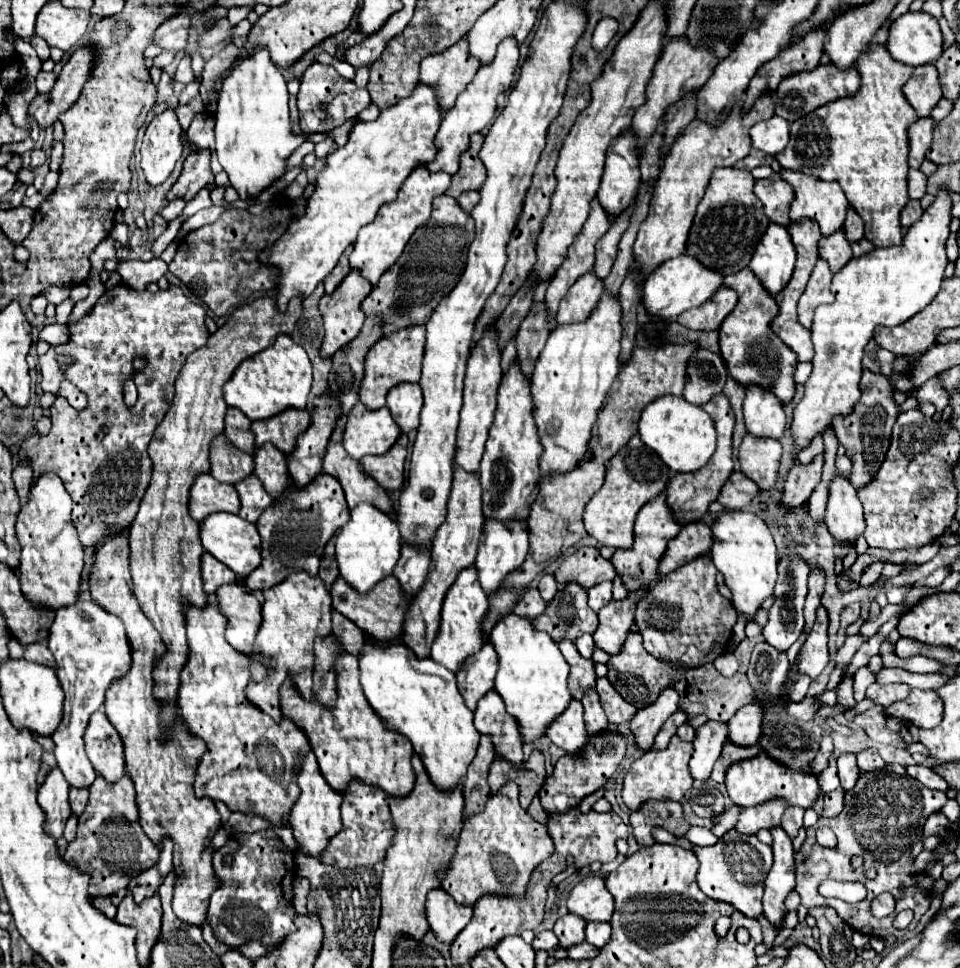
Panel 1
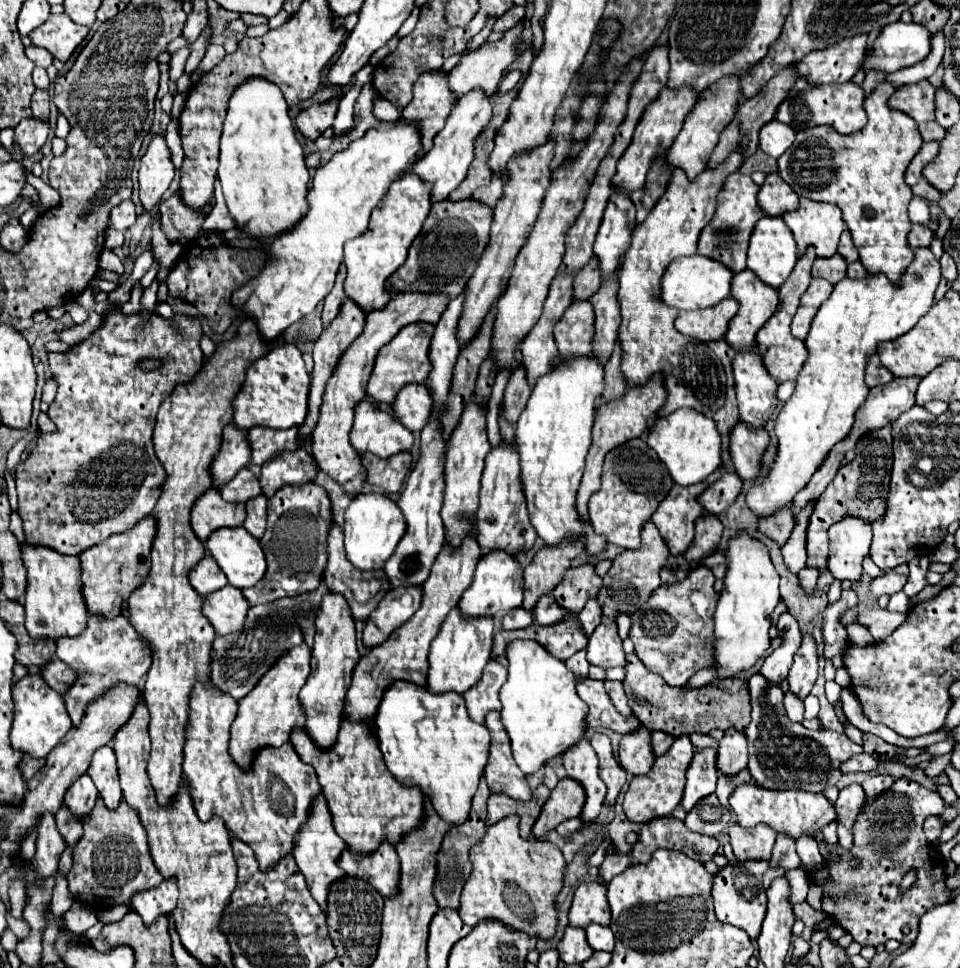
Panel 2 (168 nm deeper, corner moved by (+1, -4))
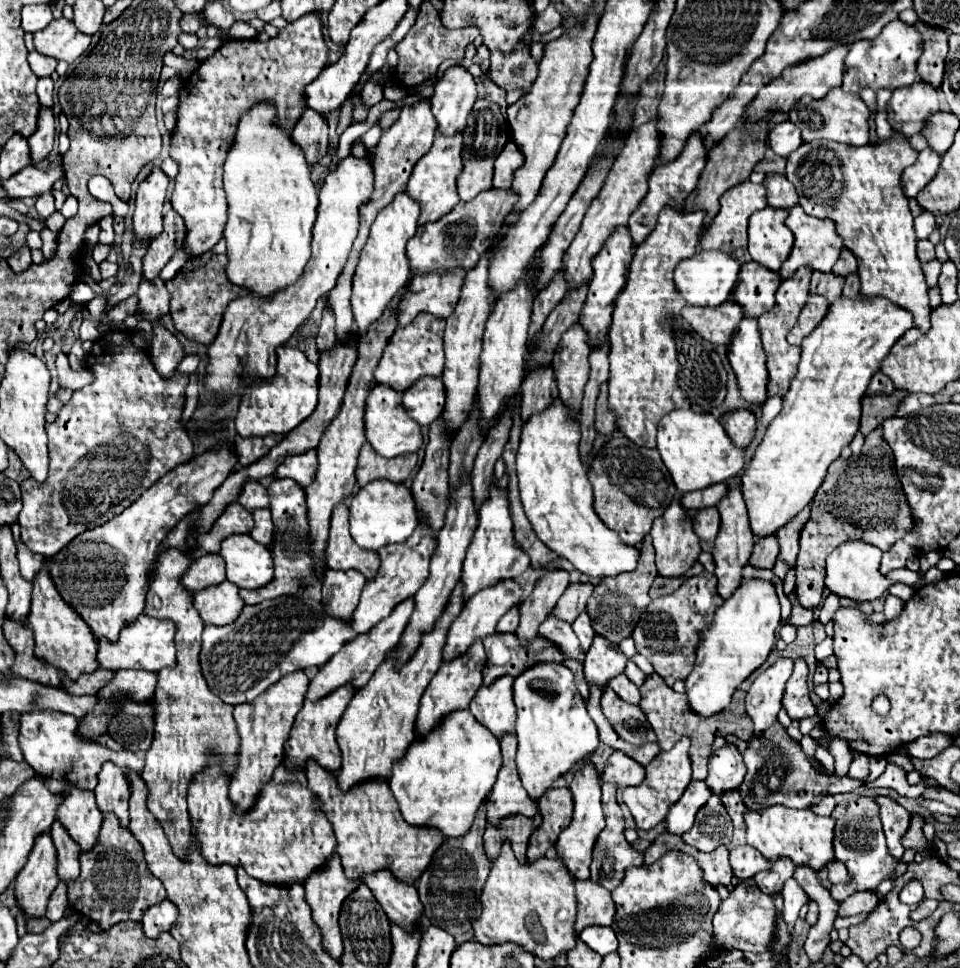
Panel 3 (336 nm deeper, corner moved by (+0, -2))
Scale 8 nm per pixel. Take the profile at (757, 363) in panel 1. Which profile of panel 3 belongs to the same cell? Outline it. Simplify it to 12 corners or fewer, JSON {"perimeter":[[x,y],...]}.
{"perimeter":[[750,261],[738,273],[732,299],[744,317],[774,309],[782,277]]}

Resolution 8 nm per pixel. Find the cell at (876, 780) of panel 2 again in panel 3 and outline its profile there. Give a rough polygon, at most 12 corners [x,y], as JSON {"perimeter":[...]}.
{"perimeter":[[880,795],[880,807],[890,855],[902,859],[902,833],[910,813],[892,797]]}

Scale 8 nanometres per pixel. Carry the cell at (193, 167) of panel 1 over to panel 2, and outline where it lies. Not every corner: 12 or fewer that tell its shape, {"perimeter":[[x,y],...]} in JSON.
{"perimeter":[[179,193],[161,201],[169,243],[197,239],[207,213],[185,207]]}

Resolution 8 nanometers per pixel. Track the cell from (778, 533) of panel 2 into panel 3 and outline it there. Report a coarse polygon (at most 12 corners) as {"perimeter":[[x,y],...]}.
{"perimeter":[[776,533],[756,537],[750,563],[772,567],[778,555]]}

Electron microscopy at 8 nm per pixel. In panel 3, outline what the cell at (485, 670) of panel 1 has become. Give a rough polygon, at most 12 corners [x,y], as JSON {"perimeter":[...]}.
{"perimeter":[[514,677],[480,685],[470,713],[496,737],[514,733]]}

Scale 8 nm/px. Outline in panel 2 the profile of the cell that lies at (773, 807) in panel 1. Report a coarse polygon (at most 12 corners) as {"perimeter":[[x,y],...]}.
{"perimeter":[[729,825],[739,861],[771,859],[775,831],[769,825]]}

